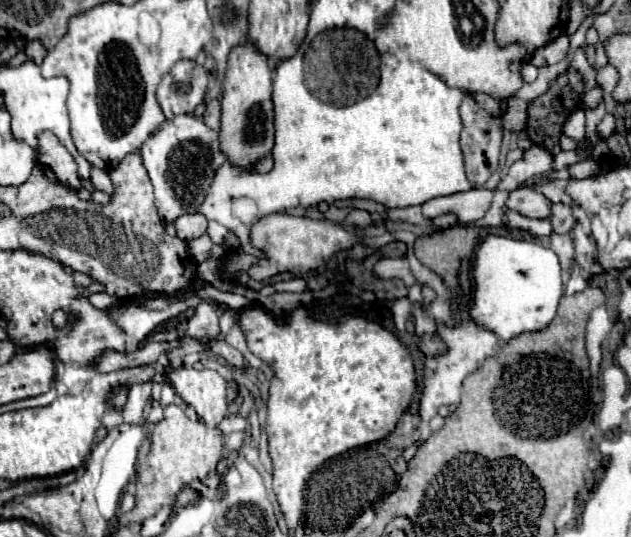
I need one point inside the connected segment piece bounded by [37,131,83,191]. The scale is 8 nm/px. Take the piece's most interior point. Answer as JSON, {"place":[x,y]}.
{"place":[54,160]}

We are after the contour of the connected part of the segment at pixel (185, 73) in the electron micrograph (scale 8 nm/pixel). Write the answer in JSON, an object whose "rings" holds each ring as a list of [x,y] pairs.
{"rings":[[[181,59],[171,71],[161,79],[157,87],[157,101],[167,119],[175,115],[193,113],[199,103],[203,103],[209,83],[209,73],[195,61]]]}

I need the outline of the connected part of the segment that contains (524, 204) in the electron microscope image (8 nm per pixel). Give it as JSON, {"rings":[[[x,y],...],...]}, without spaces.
{"rings":[[[527,185],[517,187],[515,191],[509,193],[507,207],[531,219],[549,219],[551,217],[551,201],[543,193]]]}

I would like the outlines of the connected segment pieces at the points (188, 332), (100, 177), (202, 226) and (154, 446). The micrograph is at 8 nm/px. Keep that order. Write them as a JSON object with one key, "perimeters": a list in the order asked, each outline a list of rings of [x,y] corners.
{"perimeters":[[[[201,301],[197,305],[197,311],[193,315],[193,319],[189,319],[187,329],[185,329],[185,337],[191,339],[215,339],[219,335],[219,323],[217,323],[219,315],[215,311],[215,307],[207,301]]],[[[93,167],[93,169],[91,169],[91,181],[93,181],[93,185],[95,185],[99,191],[109,193],[109,195],[115,193],[115,185],[111,183],[111,177],[109,177],[107,171]]],[[[191,213],[191,215],[181,215],[175,221],[177,237],[183,241],[193,241],[201,237],[207,231],[207,219],[201,213]]],[[[167,405],[163,415],[165,417],[151,433],[151,451],[147,455],[147,467],[153,469],[155,481],[137,483],[137,507],[131,511],[137,513],[141,521],[155,515],[155,507],[161,507],[163,503],[171,505],[177,491],[181,491],[185,485],[195,479],[205,479],[207,473],[215,471],[215,465],[223,453],[223,437],[217,427],[211,429],[203,421],[191,421],[177,405]]]]}

